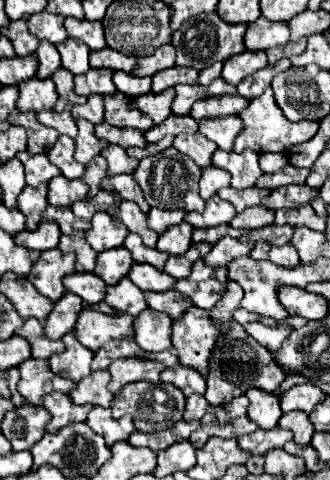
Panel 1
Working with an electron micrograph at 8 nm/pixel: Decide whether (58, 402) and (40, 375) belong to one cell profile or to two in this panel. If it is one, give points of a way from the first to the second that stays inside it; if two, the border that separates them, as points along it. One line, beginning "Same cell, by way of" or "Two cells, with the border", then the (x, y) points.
Two cells, with the border (42, 405), (44, 396), (47, 396), (52, 392), (64, 392), (64, 394), (70, 395)

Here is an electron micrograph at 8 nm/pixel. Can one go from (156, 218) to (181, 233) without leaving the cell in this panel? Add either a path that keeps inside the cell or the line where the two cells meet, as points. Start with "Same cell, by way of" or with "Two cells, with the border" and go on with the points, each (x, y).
Two cells, with the border (159, 235), (162, 232), (165, 232), (168, 228), (171, 228), (176, 224), (181, 224), (184, 221)

